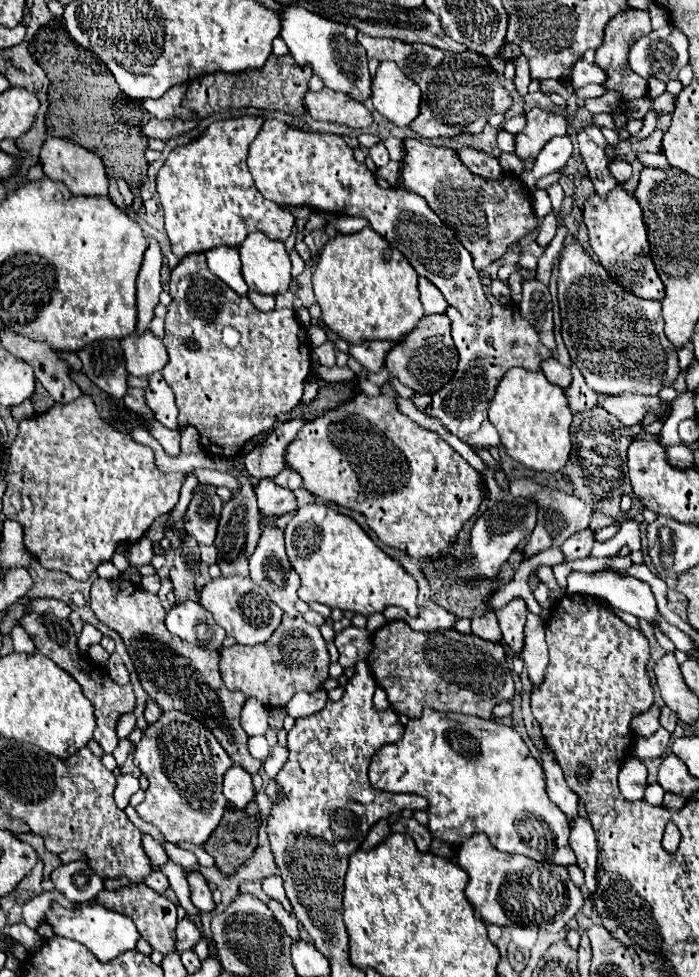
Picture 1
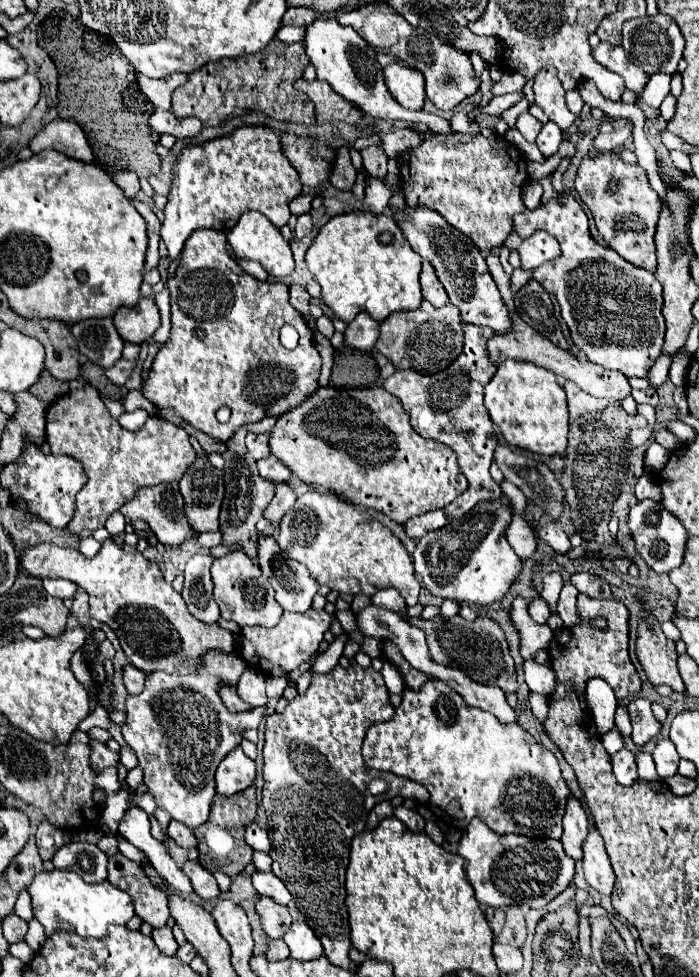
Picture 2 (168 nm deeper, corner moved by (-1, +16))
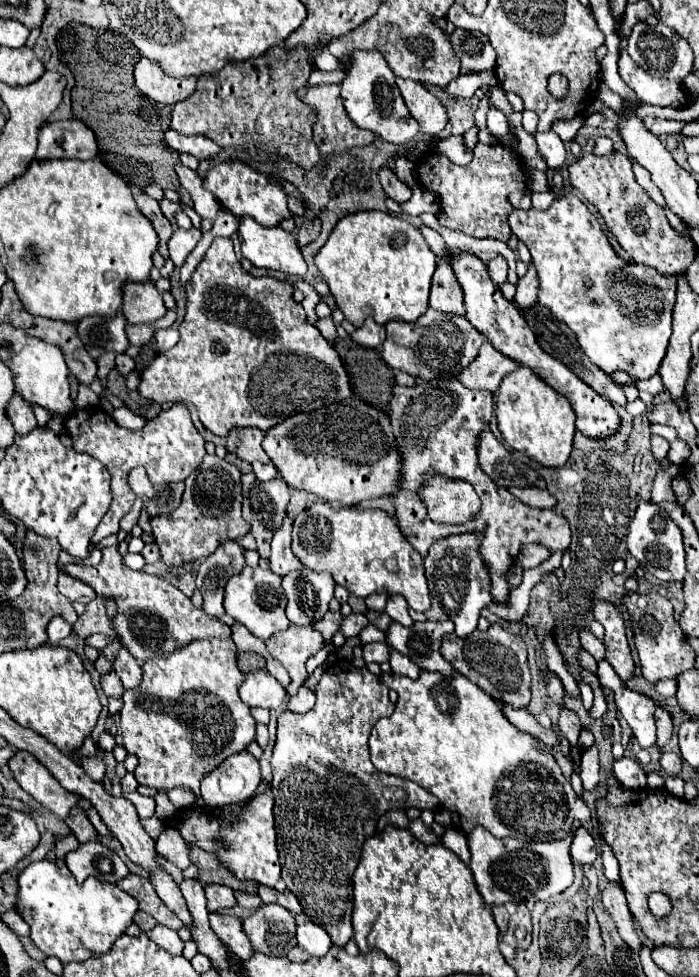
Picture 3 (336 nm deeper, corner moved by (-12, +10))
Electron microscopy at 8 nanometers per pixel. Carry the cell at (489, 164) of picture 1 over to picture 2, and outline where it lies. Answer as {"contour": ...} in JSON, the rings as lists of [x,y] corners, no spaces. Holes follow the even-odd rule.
{"contour":[[[317,20],[305,30],[307,34],[305,34],[303,44],[305,44],[311,64],[317,68],[317,78],[329,82],[329,86],[347,102],[355,104],[355,108],[359,108],[361,114],[371,116],[371,118],[381,118],[381,120],[403,120],[411,124],[425,124],[427,130],[439,132],[439,134],[451,132],[447,120],[431,112],[405,110],[393,100],[393,96],[385,88],[383,66],[377,62],[375,50],[365,40],[361,40],[361,36],[351,26],[341,26],[335,20]]]}

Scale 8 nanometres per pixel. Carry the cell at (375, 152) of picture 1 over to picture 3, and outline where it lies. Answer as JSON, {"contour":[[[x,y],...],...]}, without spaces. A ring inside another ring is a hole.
{"contour":[[[382,168],[382,170],[380,170],[380,184],[382,184],[384,192],[386,192],[392,200],[396,200],[396,202],[408,200],[408,198],[412,196],[412,192],[408,190],[408,186],[402,184],[390,168]]]}

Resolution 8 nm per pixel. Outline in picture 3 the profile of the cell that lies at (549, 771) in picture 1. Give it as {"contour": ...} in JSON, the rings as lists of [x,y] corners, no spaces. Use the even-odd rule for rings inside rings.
{"contour":[[[580,826],[572,838],[572,846],[570,846],[570,856],[580,862],[580,864],[592,864],[598,858],[598,846],[596,840],[592,838],[592,834]]]}

